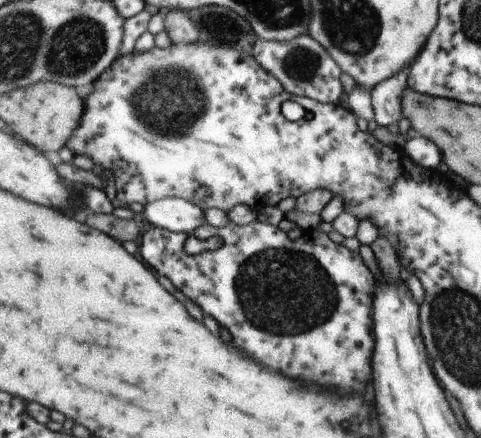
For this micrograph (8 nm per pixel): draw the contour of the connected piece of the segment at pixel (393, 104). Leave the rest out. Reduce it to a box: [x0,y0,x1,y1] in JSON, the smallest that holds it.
[370,66,409,127]

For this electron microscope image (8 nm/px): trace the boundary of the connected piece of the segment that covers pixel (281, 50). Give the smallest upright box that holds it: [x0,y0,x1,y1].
[251,34,344,105]

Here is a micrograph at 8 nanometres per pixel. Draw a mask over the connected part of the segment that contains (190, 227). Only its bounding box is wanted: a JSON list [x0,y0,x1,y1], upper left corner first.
[143,197,206,234]

